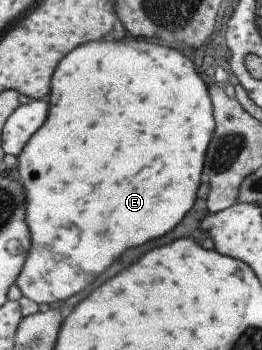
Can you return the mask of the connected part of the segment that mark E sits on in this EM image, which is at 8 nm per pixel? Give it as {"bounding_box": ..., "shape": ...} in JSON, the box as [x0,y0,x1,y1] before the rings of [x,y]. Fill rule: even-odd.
{"bounding_box":[16,39,216,305],"shape":[[[145,39],[93,41],[74,49],[73,53],[67,55],[67,59],[63,58],[63,63],[59,63],[58,67],[59,71],[55,72],[55,87],[51,91],[50,118],[17,157],[18,174],[26,188],[26,220],[30,224],[34,241],[28,251],[26,265],[19,274],[16,284],[23,296],[39,305],[65,301],[85,291],[95,281],[95,277],[105,273],[129,247],[139,247],[139,251],[131,251],[131,255],[127,255],[127,259],[123,259],[123,263],[119,263],[115,271],[123,271],[123,267],[131,267],[131,263],[137,263],[143,257],[143,251],[147,251],[147,247],[141,247],[141,245],[167,235],[167,231],[173,231],[197,203],[197,191],[201,187],[207,149],[216,130],[210,87],[207,87],[207,83],[201,79],[201,74],[197,73],[193,61],[189,61],[189,57],[185,57],[175,49],[149,43]]]}

